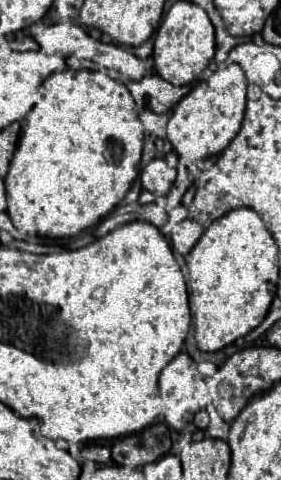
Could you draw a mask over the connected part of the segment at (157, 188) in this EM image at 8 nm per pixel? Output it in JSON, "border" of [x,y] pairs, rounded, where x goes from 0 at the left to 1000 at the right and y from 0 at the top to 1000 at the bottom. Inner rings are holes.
{"border":[[[548,325],[505,350],[498,375],[505,375],[512,392],[527,392],[548,404],[598,404],[605,388],[626,375],[626,350],[605,350],[591,329]]]}

